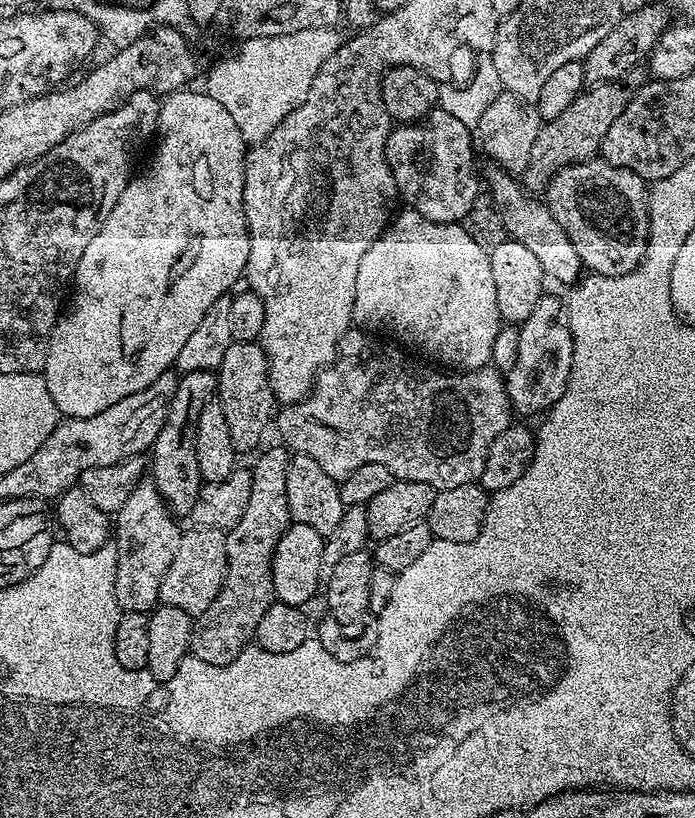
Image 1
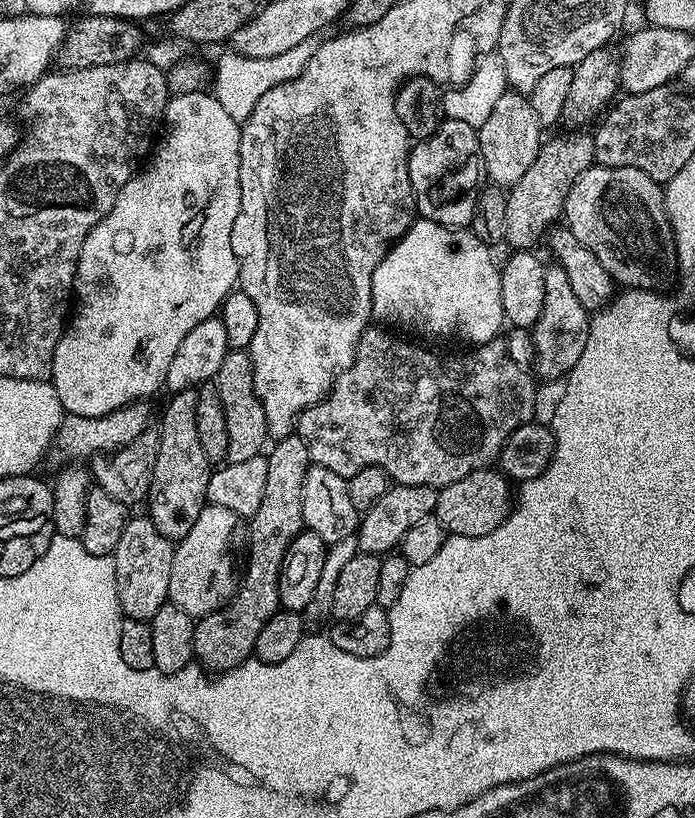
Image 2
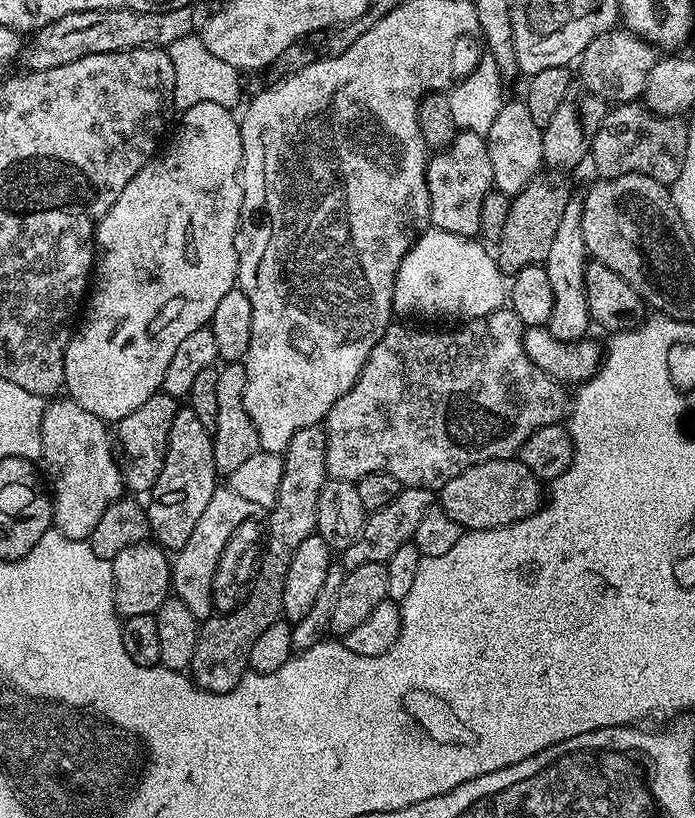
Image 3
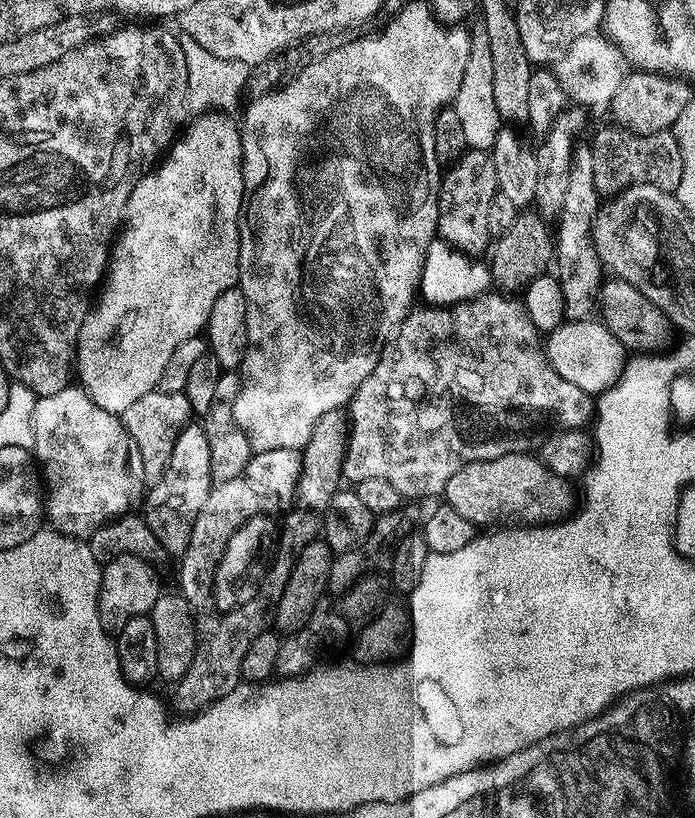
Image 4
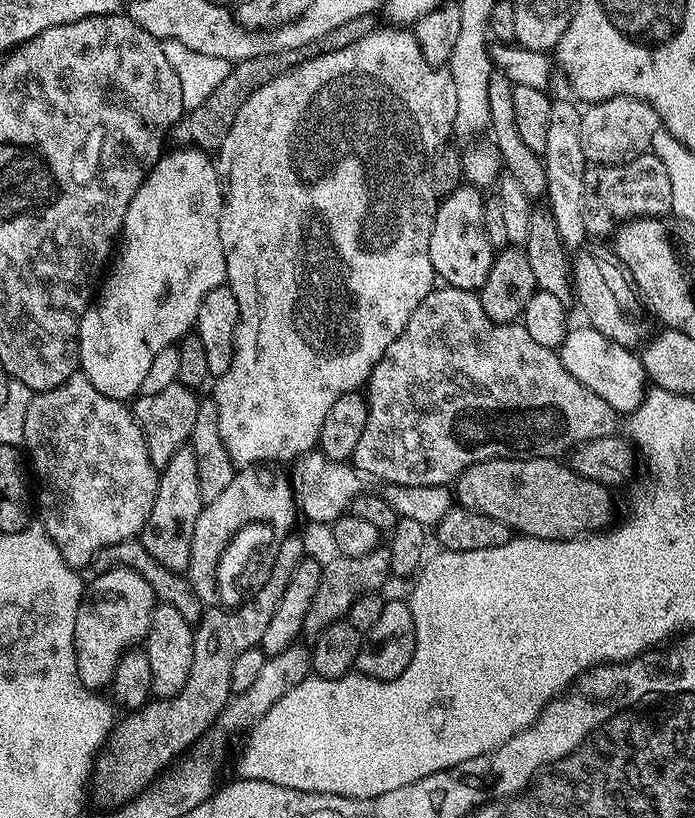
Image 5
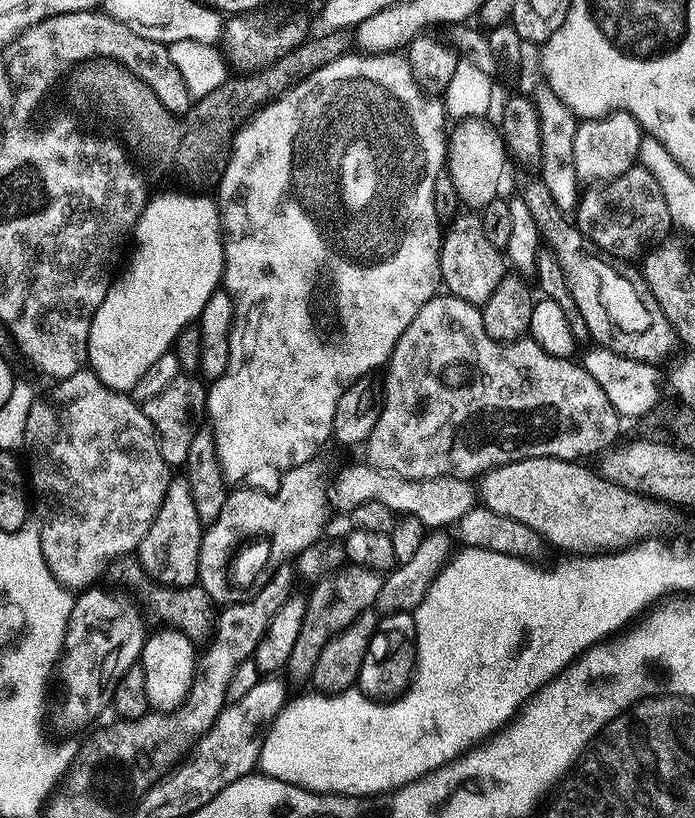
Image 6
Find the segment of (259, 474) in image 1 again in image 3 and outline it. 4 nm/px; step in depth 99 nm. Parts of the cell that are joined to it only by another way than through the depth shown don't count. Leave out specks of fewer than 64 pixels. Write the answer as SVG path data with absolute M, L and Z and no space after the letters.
M320 424L306 426L302 430L298 430L298 434L294 434L294 438L290 438L287 450L282 453L284 469L278 486L278 498L275 506L267 513L266 539L262 544L262 555L259 557L258 567L250 581L250 591L232 612L213 614L199 625L198 642L194 646L194 658L190 665L190 676L195 680L197 688L203 688L205 692L234 690L234 686L238 686L240 679L249 671L250 649L258 639L258 634L262 634L262 630L266 630L266 626L281 619L282 586L286 586L286 570L290 570L290 558L294 558L294 550L298 550L299 544L314 535L316 531L318 494L329 479L326 470L327 445L328 438L324 435L323 427Z

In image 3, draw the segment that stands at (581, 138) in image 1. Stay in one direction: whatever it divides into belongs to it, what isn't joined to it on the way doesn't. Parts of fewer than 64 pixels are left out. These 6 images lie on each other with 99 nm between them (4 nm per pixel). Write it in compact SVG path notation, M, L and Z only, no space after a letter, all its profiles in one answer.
M552 174L544 175L530 181L517 196L511 197L510 214L506 214L506 227L503 228L502 238L498 242L498 263L501 272L505 274L515 274L526 266L543 265L550 254L550 245L554 242L558 222L562 222L562 214L569 200L573 199L574 192L560 181L563 179Z

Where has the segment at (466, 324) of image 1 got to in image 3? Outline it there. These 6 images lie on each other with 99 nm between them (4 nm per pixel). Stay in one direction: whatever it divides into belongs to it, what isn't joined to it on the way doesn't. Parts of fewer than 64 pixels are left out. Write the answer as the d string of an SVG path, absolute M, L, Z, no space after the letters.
M429 227L413 239L411 248L402 258L392 287L393 313L404 316L464 316L465 321L477 320L498 311L506 304L506 276L501 272L495 255L484 248L479 239L441 232Z

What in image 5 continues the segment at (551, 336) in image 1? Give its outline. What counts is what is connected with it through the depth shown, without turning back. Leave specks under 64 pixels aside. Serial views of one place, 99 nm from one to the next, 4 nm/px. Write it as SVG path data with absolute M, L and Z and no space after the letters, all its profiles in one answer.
M553 99L551 101L550 127L548 127L542 159L546 170L546 186L548 187L546 207L552 213L554 222L558 226L558 234L562 238L565 249L575 250L581 247L586 240L584 223L582 222L582 194L584 193L586 161L580 142L581 109L571 99L568 100Z

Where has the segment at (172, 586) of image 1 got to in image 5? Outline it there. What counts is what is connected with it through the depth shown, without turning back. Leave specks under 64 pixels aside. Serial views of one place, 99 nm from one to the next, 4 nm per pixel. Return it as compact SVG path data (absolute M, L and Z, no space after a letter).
M237 471L230 486L226 486L218 498L207 501L198 514L198 522L194 522L194 538L190 538L190 562L186 575L201 605L211 605L217 599L216 571L220 556L243 527L251 523L268 524L276 534L288 534L293 531L292 523L296 516L298 520L296 497L292 495L292 485L287 479L277 484L263 484L248 472L251 471Z

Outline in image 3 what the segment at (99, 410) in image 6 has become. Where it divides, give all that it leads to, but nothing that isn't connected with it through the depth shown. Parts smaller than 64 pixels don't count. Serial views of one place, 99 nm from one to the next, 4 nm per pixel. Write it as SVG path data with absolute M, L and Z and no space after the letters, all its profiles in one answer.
M53 399L45 407L44 417L41 418L42 463L44 462L44 468L52 479L52 488L50 484L52 523L59 535L75 540L88 540L94 526L98 526L98 518L102 518L102 514L106 514L110 505L125 495L124 474L118 463L118 456L116 464L116 456L112 453L114 440L110 435L109 425L94 414L82 410L82 406L75 404L72 399L60 399Z

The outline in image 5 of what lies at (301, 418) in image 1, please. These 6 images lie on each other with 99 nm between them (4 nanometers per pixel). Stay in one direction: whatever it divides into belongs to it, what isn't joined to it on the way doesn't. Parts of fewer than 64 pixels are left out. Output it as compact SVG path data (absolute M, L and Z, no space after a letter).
M447 286L433 287L426 298L410 314L410 322L390 342L386 354L374 366L374 370L368 376L366 385L366 399L368 401L368 417L366 418L366 430L362 430L362 438L358 438L358 446L354 446L354 454L350 461L353 468L365 477L380 480L384 484L397 484L398 486L434 486L442 484L451 485L456 477L462 475L465 468L474 466L478 462L487 460L501 460L502 458L514 458L515 456L546 456L559 457L576 447L577 444L613 435L617 431L616 420L618 413L594 390L582 386L574 374L570 374L560 365L559 355L553 349L546 346L538 346L530 334L526 334L523 323L496 324L490 318L486 318L486 310L482 310L482 302L476 292L467 292L461 288L449 288Z

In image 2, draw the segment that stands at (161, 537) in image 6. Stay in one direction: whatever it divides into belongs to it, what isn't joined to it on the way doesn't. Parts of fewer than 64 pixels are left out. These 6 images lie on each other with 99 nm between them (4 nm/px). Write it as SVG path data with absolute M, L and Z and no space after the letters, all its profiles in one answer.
M187 388L181 392L171 393L167 397L168 405L164 413L159 413L158 431L160 441L158 442L158 454L152 471L152 485L146 497L146 515L148 519L158 526L158 530L164 537L173 542L179 542L186 534L190 534L190 526L198 519L198 514L206 507L208 499L208 478L210 475L210 462L206 454L202 454L202 442L198 442L198 396L197 389Z

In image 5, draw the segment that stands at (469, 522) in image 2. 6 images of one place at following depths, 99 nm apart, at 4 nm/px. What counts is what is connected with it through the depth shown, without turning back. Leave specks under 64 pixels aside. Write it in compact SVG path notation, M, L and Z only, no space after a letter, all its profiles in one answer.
M515 456L478 462L465 468L454 481L454 500L459 507L498 518L498 522L512 529L513 533L543 540L570 540L593 530L607 529L613 523L612 496L608 492L611 491L605 485L578 474L559 459L546 456Z

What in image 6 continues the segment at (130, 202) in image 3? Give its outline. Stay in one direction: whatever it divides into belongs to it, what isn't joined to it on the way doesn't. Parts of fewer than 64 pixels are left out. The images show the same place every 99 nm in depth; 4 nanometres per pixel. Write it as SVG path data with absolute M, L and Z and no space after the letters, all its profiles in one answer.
M161 194L153 195L142 210L140 221L137 223L134 231L134 241L136 240L136 249L132 252L132 257L128 260L128 265L124 268L124 273L117 275L112 280L106 298L98 306L94 318L90 322L90 338L88 339L88 364L91 371L96 373L96 377L106 386L110 386L115 392L131 393L132 387L173 347L179 332L193 322L199 321L202 314L202 306L210 302L210 294L214 294L220 287L224 278L224 237L222 235L222 225L220 223L220 210L215 199L212 200L208 194L192 194L196 196L182 196L180 194Z

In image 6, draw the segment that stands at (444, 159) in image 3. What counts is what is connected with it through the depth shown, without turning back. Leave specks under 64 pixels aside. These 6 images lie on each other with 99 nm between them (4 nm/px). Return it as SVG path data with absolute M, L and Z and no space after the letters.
M479 215L460 216L452 225L447 225L440 242L440 278L443 287L449 293L458 298L462 298L471 304L482 306L498 290L498 284L506 275L506 260L501 249L490 246L490 238L486 238L486 230L482 230L482 222Z

